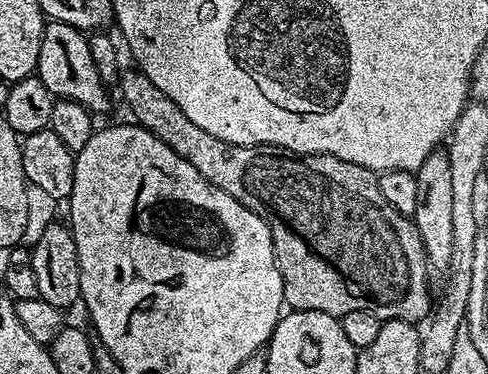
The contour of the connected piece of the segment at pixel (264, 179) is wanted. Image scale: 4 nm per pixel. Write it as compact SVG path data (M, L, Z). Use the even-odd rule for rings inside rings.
M129 69L121 71L116 86L122 89L122 98L134 117L131 119L152 132L152 136L164 140L176 156L188 160L204 180L240 200L244 208L256 212L256 216L268 224L272 232L274 263L280 268L284 284L282 300L290 310L315 310L335 316L367 310L383 320L399 318L415 324L421 323L421 318L425 319L431 313L432 267L426 260L422 237L407 215L396 212L396 208L384 200L375 171L331 154L299 156L276 146L241 146L216 140L216 136L208 136L204 128L192 124L192 120L180 112L180 104L172 104L172 100L152 85L141 70Z

